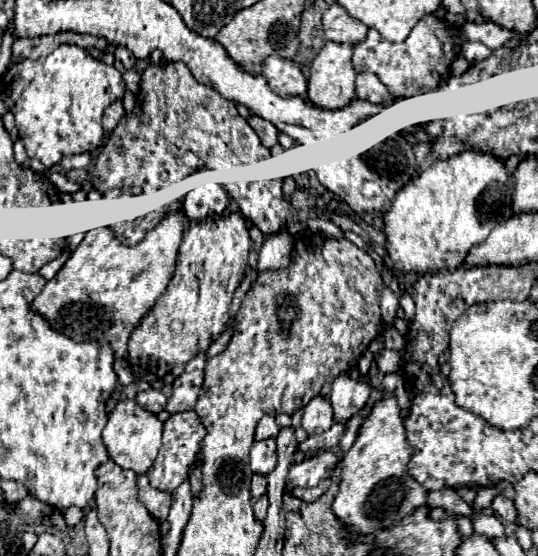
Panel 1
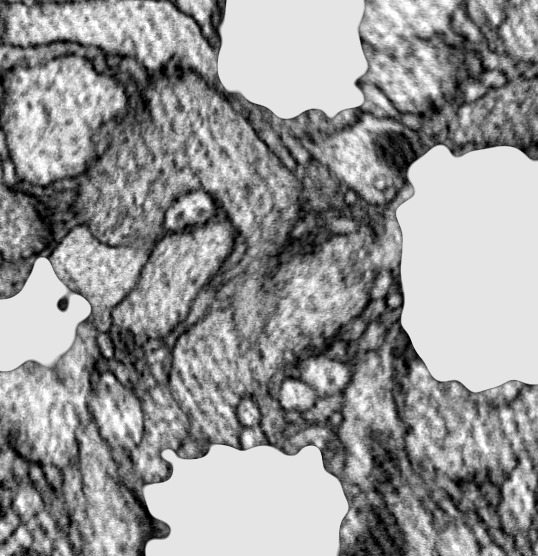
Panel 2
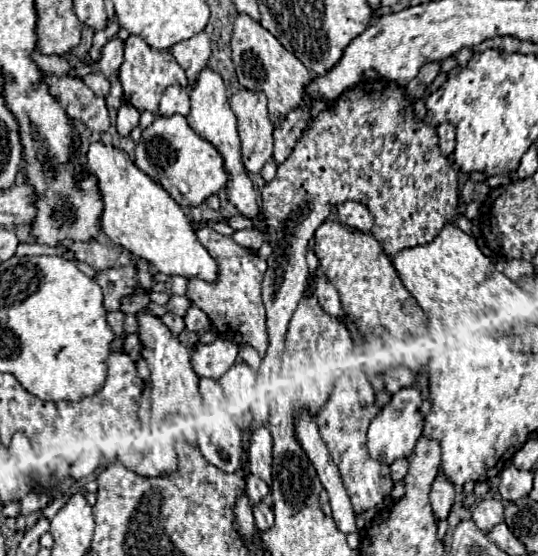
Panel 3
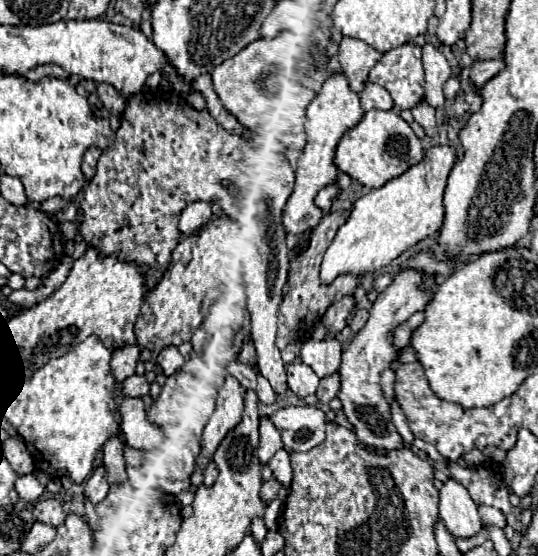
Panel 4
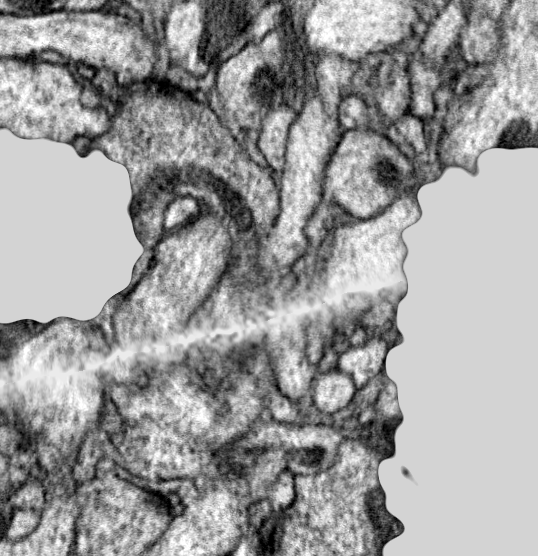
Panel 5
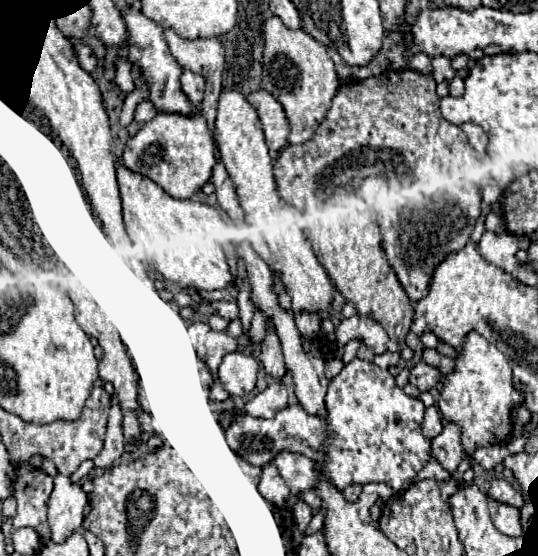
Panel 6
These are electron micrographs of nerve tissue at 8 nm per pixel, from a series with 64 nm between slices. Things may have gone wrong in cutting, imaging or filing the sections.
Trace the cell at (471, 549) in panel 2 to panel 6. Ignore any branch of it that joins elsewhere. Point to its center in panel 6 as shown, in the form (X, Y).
(66, 502)

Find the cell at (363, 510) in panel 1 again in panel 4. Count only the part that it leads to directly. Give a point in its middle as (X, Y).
(364, 408)

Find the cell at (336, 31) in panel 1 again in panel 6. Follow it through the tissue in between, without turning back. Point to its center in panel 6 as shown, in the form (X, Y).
(206, 57)

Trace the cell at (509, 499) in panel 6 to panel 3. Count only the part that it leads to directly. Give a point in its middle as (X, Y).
(489, 512)

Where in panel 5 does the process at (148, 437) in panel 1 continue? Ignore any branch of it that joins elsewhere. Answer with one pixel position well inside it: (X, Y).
(120, 395)

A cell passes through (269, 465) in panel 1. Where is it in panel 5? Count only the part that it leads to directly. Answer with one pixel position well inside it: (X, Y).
(268, 464)

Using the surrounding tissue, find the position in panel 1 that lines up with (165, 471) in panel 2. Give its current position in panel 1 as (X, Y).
(178, 478)

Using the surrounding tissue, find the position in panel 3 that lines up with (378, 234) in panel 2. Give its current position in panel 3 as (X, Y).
(189, 235)

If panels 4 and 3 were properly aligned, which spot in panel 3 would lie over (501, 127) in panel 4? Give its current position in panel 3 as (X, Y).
(49, 125)

